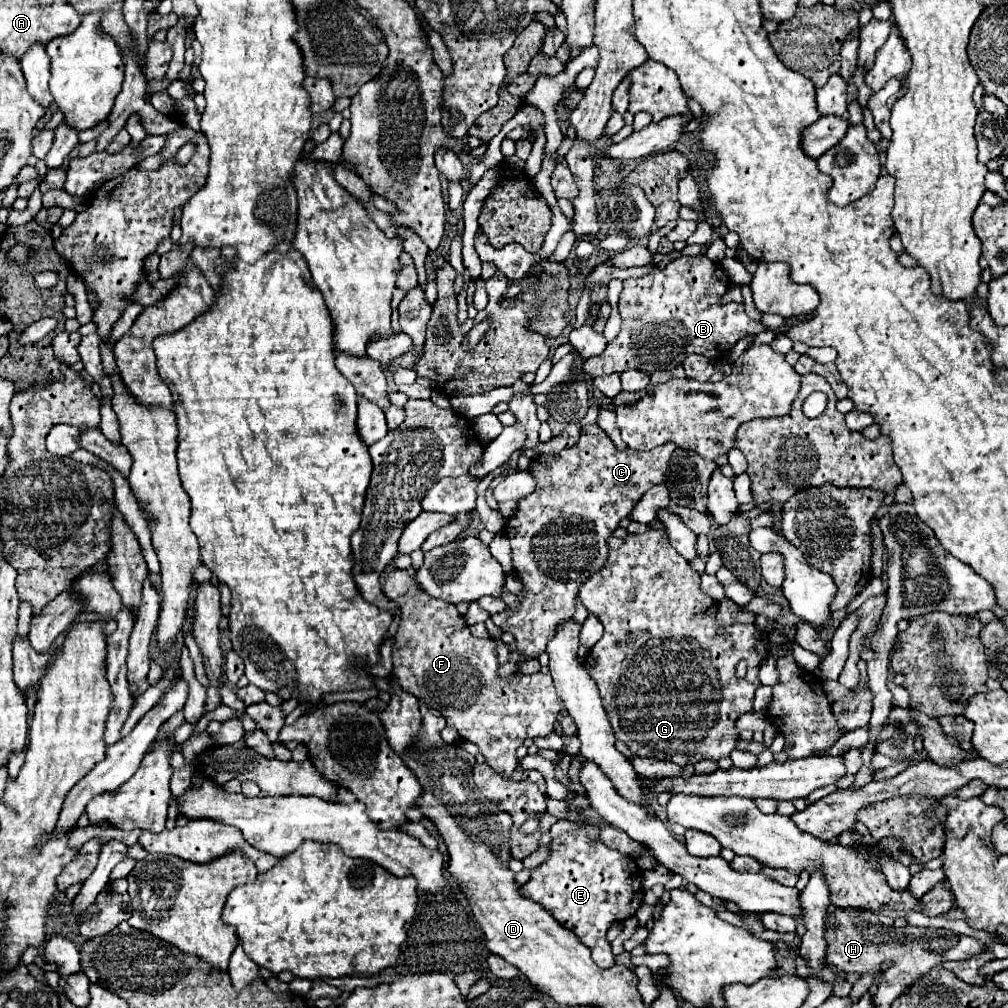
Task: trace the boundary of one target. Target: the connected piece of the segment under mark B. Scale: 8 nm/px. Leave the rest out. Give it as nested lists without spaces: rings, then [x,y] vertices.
[[[705,254],[701,256],[683,256],[673,262],[669,262],[665,268],[653,268],[653,272],[641,276],[641,278],[627,278],[623,282],[623,292],[619,296],[619,314],[623,318],[621,332],[617,334],[615,340],[609,342],[607,350],[601,356],[589,358],[583,364],[585,374],[591,378],[603,376],[603,374],[621,374],[625,370],[643,370],[643,372],[655,372],[655,370],[673,370],[683,364],[683,360],[689,354],[701,354],[707,358],[725,358],[731,348],[745,336],[749,334],[761,334],[769,330],[763,322],[755,322],[745,314],[743,304],[737,302],[727,302],[723,304],[721,298],[729,290],[729,276],[721,268],[721,264],[711,262]]]

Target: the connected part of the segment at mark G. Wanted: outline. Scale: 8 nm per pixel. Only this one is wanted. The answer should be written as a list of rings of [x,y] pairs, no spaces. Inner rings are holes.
[[[651,528],[643,534],[627,534],[625,538],[611,536],[607,538],[607,548],[609,556],[605,566],[579,588],[579,598],[589,614],[597,616],[605,626],[605,634],[589,650],[585,666],[599,686],[615,736],[625,742],[635,756],[667,760],[681,766],[697,764],[699,760],[717,762],[719,758],[727,758],[739,738],[735,730],[737,718],[753,712],[753,696],[761,686],[759,666],[769,654],[767,630],[759,628],[757,636],[755,624],[737,624],[725,626],[725,634],[719,636],[719,622],[715,618],[717,602],[701,590],[701,578],[689,562],[679,554],[671,554],[673,548],[665,532]],[[741,660],[747,664],[743,680],[735,674]]]

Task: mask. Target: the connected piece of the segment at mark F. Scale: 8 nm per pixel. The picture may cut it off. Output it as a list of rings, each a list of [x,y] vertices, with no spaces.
[[[393,570],[391,574],[387,574],[387,578],[383,580],[383,592],[387,598],[393,598],[401,606],[401,622],[393,644],[393,674],[399,678],[401,688],[423,700],[429,708],[437,708],[447,724],[459,730],[459,736],[463,740],[479,746],[485,762],[499,776],[511,778],[519,764],[519,760],[515,758],[515,750],[523,744],[525,738],[551,734],[553,724],[563,710],[563,702],[559,702],[553,678],[541,672],[533,676],[513,674],[509,678],[501,678],[497,674],[497,640],[479,640],[471,636],[465,616],[459,614],[457,606],[423,594],[423,590],[419,590],[415,580],[405,570]]]

